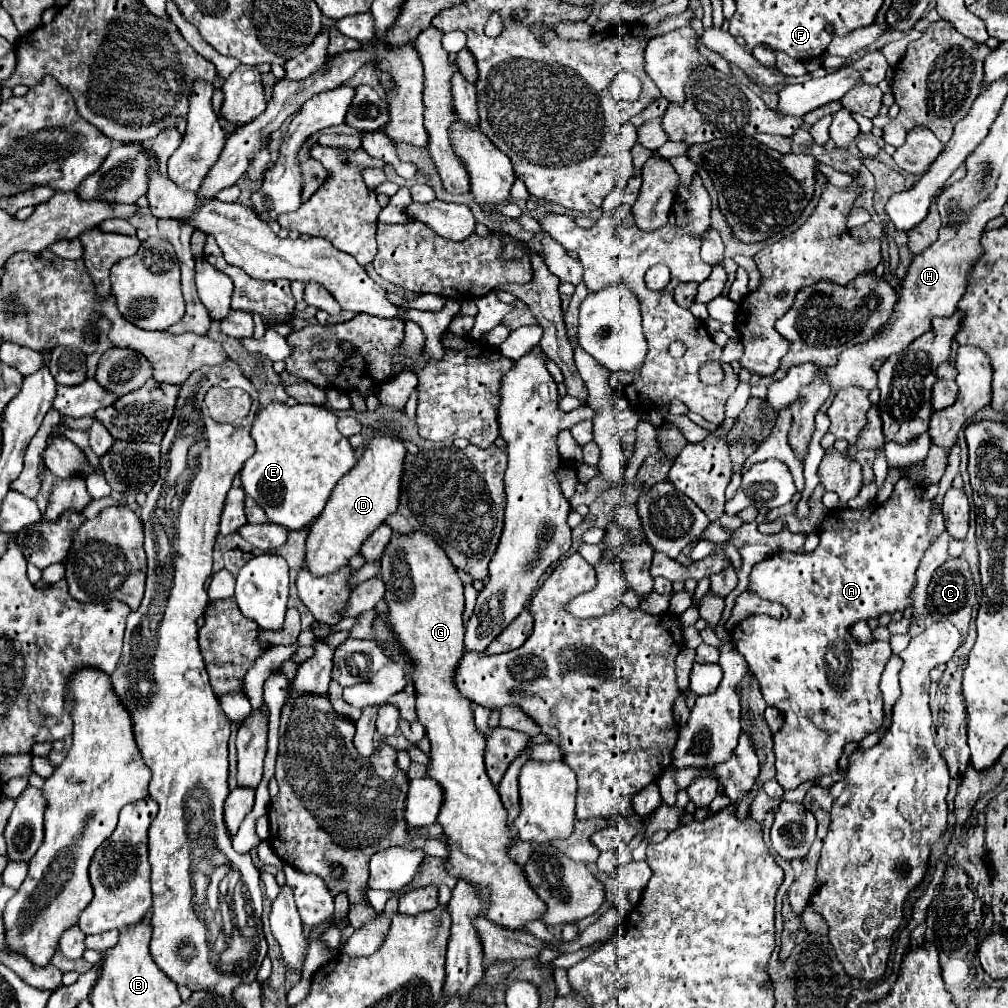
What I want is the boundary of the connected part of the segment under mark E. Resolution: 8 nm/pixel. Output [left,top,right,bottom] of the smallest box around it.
[242,401,356,531]

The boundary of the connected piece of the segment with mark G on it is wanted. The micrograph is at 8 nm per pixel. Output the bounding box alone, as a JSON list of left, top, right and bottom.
[380,533,546,929]

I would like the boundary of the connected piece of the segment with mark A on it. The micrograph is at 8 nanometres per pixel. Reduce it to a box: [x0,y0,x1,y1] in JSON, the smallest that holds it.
[732,463,946,791]

